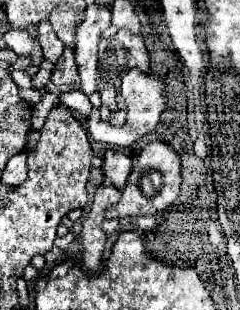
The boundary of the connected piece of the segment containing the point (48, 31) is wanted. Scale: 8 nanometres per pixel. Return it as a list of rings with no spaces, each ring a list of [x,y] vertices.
[[[42,22],[38,26],[38,40],[42,44],[42,52],[44,52],[44,58],[50,60],[52,64],[56,64],[64,52],[64,44],[56,38],[56,34],[52,32],[52,26],[48,22]]]

